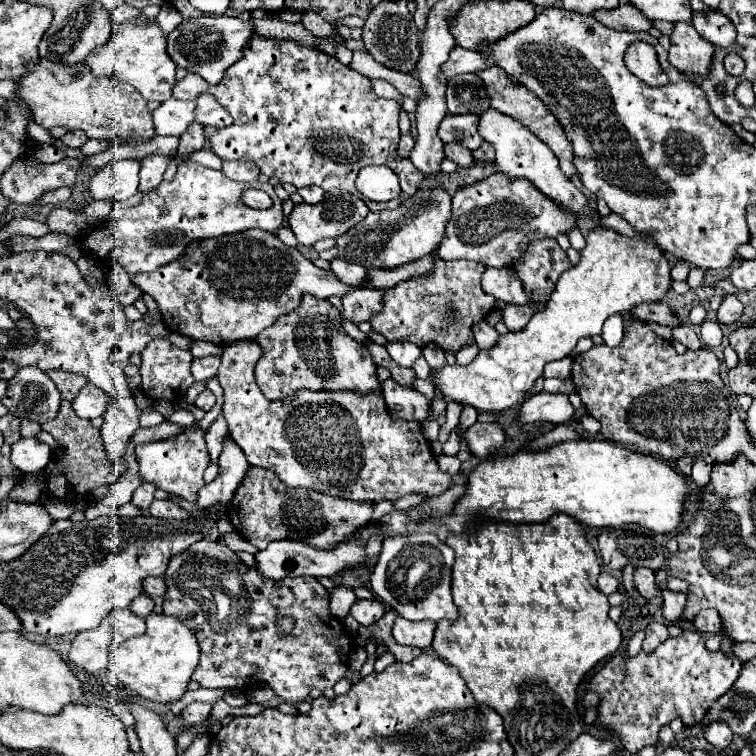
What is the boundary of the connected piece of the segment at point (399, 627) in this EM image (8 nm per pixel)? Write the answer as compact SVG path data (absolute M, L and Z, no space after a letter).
M398 616L398 620L394 622L394 628L392 628L392 634L394 634L394 640L398 644L418 646L418 648L424 650L432 644L434 628L436 628L436 622L432 622L432 620L412 622L412 620Z

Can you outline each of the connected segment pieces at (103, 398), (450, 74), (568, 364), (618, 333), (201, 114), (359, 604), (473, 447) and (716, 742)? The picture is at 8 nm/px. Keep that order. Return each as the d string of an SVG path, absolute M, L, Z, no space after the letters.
M88 382L88 384L78 392L78 396L74 398L72 406L74 406L74 412L76 412L80 418L92 420L92 418L98 418L98 416L104 414L106 406L108 406L108 394L106 394L104 390L100 390L98 386L94 386L94 384Z
M458 46L450 52L450 58L442 66L448 80L464 72L478 72L484 68L488 68L488 60L484 56L480 56L478 52L466 52L466 48L458 48Z
M562 358L558 362L550 362L544 368L542 378L568 378L570 370L572 370L572 360L570 358Z
M610 316L602 328L602 340L608 346L618 346L622 340L622 316Z
M198 96L196 110L194 110L194 120L202 126L212 126L212 128L226 128L232 124L232 116L222 108L212 96Z
M372 598L372 600L356 600L350 608L350 614L362 624L362 626L372 626L376 620L380 620L386 612L386 606Z
M476 422L474 426L470 426L464 432L464 440L466 440L472 456L486 460L486 456L490 456L494 450L500 450L504 446L506 434L504 434L502 426L496 422L490 422L490 424Z
M716 720L714 724L708 724L708 728L704 730L704 738L706 738L714 748L722 750L722 748L730 746L730 742L732 742L732 730L726 728L726 724L722 724L722 722Z

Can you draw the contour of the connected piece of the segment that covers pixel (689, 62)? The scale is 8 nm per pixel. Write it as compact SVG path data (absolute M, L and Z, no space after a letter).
M678 22L670 34L670 50L668 62L678 68L680 72L694 72L694 74L708 74L710 60L714 54L714 46L702 40L692 24Z

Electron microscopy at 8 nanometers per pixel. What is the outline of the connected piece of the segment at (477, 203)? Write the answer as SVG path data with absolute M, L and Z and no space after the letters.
M494 172L456 190L452 198L452 218L446 226L438 256L442 260L464 258L492 268L506 268L520 260L532 240L568 234L576 222L574 212L566 212L528 180L510 180L510 176L502 172Z

